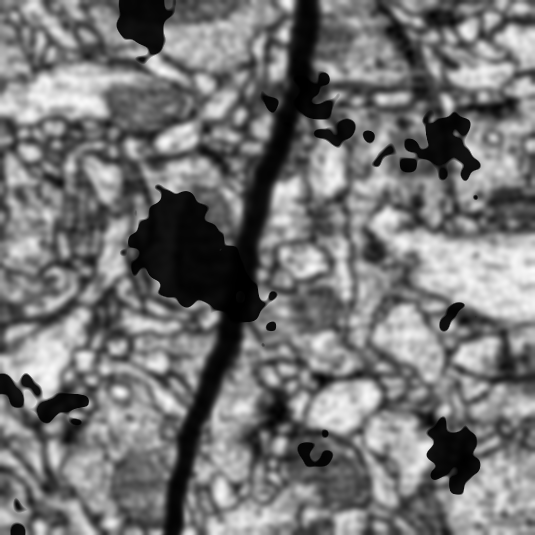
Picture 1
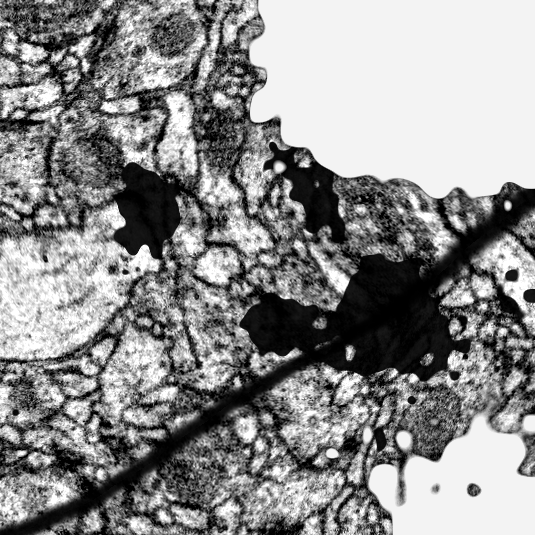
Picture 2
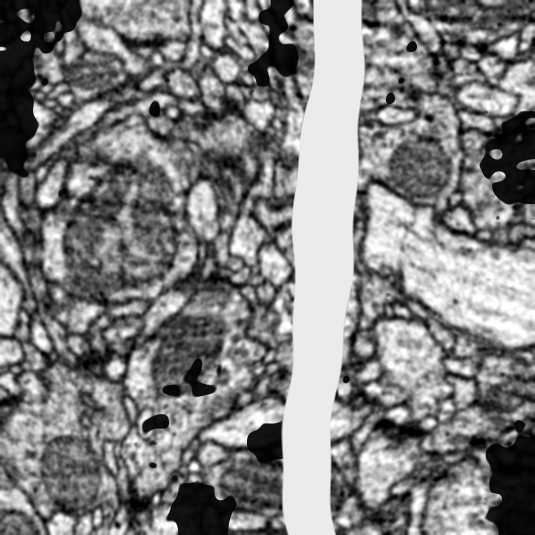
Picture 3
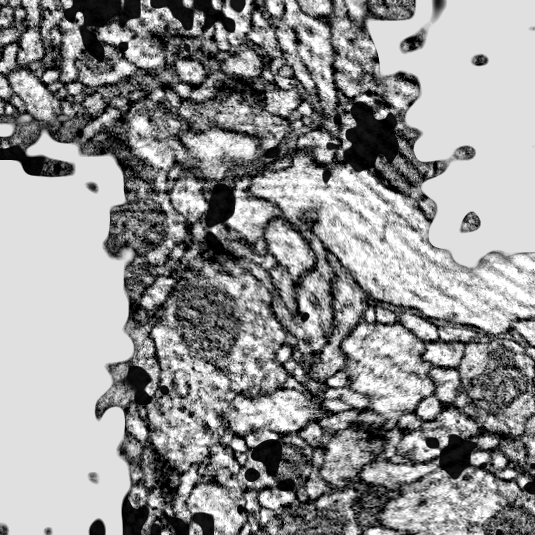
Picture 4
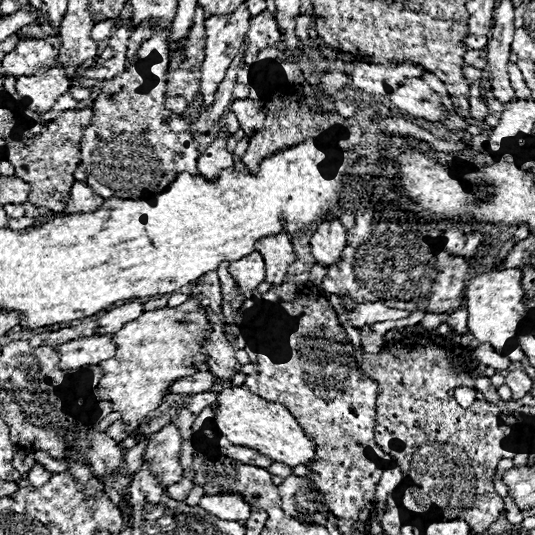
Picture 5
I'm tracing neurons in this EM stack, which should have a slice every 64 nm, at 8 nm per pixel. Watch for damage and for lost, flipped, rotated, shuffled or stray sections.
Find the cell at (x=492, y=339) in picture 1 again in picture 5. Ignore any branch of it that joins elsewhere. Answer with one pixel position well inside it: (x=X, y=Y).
(x=90, y=351)

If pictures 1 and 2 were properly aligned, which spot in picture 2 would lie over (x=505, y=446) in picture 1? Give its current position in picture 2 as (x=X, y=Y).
(x=46, y=461)

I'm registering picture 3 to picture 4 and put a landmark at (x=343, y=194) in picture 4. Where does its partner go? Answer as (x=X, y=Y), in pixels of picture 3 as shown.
(x=365, y=209)

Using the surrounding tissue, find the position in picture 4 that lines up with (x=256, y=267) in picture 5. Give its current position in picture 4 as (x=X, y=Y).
(x=276, y=239)

